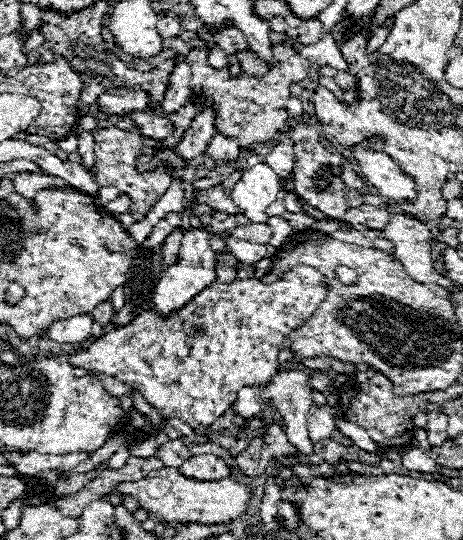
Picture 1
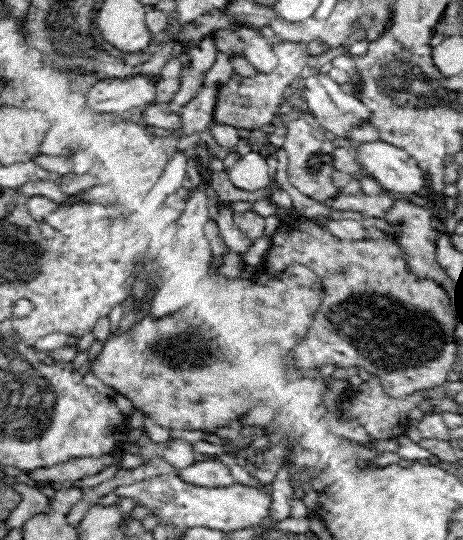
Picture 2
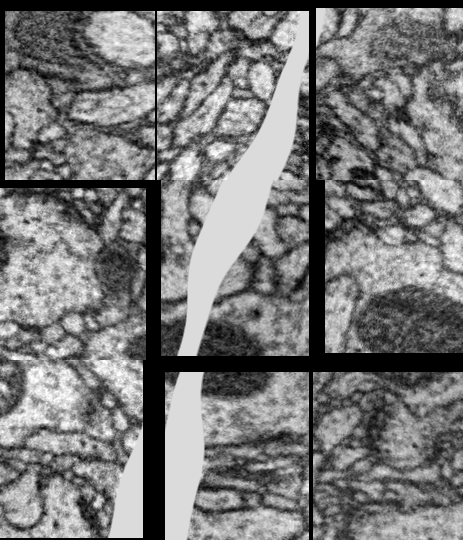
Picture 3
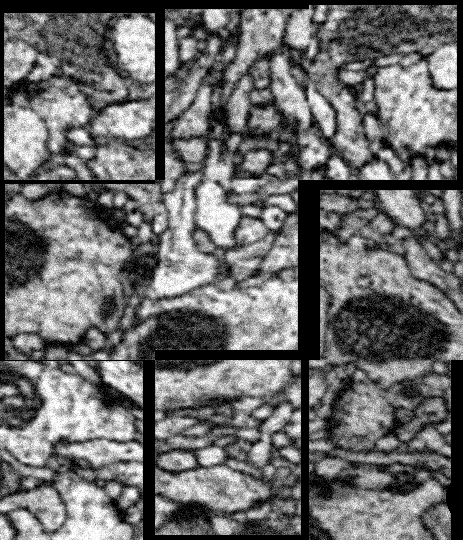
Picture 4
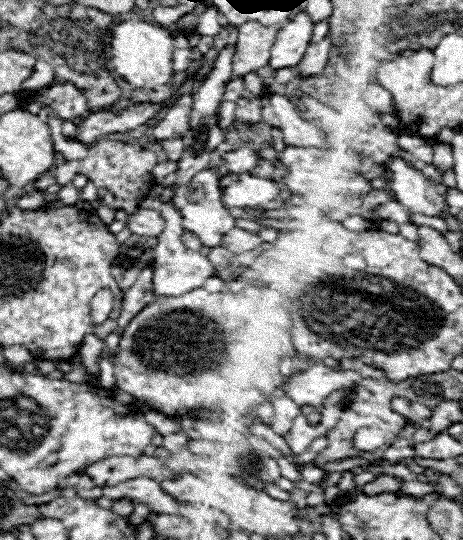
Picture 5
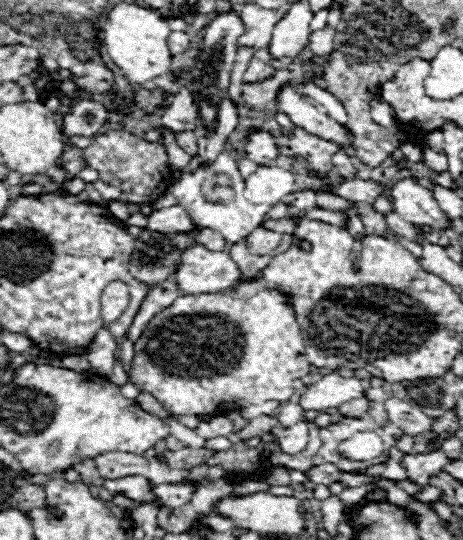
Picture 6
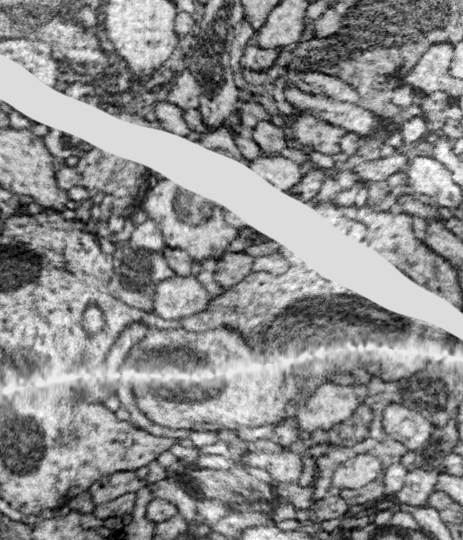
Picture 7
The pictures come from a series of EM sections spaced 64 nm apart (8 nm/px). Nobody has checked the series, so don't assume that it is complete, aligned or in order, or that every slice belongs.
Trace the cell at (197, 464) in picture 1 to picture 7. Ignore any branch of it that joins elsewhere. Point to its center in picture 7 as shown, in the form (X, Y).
(160, 512)

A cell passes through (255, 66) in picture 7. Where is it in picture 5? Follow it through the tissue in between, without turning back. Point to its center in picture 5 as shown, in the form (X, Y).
(253, 88)

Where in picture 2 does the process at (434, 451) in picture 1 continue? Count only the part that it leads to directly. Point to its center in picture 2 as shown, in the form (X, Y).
(450, 452)

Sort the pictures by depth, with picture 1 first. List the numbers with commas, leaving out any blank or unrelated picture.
1, 2, 3, 4, 5, 6, 7

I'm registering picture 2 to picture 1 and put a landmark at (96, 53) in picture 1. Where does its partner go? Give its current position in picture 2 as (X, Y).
(86, 48)

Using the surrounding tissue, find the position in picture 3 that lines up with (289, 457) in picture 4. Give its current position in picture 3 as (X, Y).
(333, 492)

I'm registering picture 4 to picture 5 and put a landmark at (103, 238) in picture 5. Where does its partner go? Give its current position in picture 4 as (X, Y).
(116, 240)

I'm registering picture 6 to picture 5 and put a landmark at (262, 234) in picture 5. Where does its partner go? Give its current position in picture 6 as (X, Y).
(280, 231)

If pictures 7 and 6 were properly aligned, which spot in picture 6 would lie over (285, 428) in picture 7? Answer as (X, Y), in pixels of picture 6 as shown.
(291, 403)

